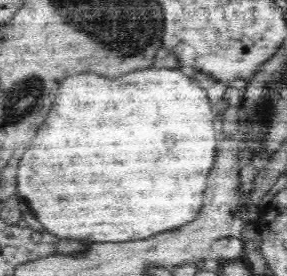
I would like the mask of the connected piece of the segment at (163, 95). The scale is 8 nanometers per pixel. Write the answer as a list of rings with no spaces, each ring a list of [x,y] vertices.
[[[149,67],[119,76],[115,80],[109,80],[105,76],[91,74],[91,72],[69,76],[59,86],[59,94],[53,102],[49,118],[37,130],[35,142],[27,148],[27,152],[21,158],[17,192],[27,200],[33,216],[41,222],[44,230],[53,232],[59,238],[73,238],[73,240],[89,238],[91,242],[127,242],[127,240],[146,239],[154,234],[182,227],[190,223],[201,210],[204,200],[203,192],[207,188],[207,174],[211,172],[213,162],[215,162],[217,138],[220,134],[213,129],[215,116],[211,116],[213,114],[211,106],[207,91],[181,68]]]

